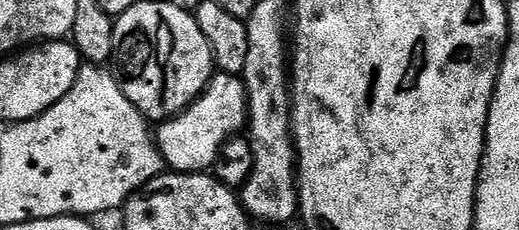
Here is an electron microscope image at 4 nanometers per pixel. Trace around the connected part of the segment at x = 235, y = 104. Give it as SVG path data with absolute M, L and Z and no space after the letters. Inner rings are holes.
M213 74L208 86L188 110L165 119L155 128L156 148L165 164L176 173L204 173L215 164L227 139L239 136L248 122L248 98L239 75Z

